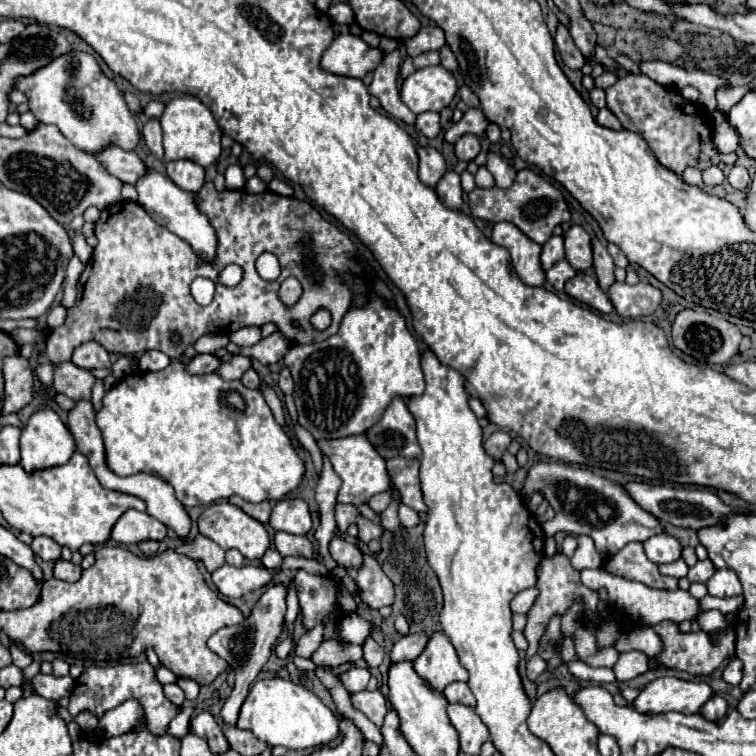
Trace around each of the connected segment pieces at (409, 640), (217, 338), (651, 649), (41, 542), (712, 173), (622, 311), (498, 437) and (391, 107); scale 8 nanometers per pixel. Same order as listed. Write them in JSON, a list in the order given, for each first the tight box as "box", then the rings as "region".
[{"box":[390,633,428,663],"region":[[[418,633],[418,635],[404,635],[404,637],[392,647],[392,653],[390,653],[392,663],[414,661],[414,659],[424,651],[426,641],[428,641],[428,637],[426,637],[424,633]]]},{"box":[194,335,228,353],"region":[[[204,335],[194,343],[194,349],[196,353],[214,353],[226,345],[228,345],[226,335]]]},{"box":[614,625,662,657],"region":[[[650,625],[644,627],[636,627],[630,633],[626,633],[626,637],[622,635],[616,645],[614,645],[620,653],[624,651],[640,651],[648,657],[654,657],[656,653],[660,653],[662,649],[662,641],[660,637],[654,633],[654,629]]]},{"box":[30,537,60,561],"region":[[[34,537],[30,547],[34,555],[38,555],[44,561],[56,561],[60,557],[60,545],[50,537]]]},{"box":[702,165,724,187],"region":[[[712,165],[712,167],[708,167],[704,173],[702,173],[702,177],[704,177],[704,183],[706,183],[706,187],[714,187],[714,185],[722,185],[724,183],[724,173],[722,173],[722,169],[718,169],[716,165]]]},{"box":[608,283,660,319],"region":[[[614,283],[608,289],[608,297],[616,313],[624,319],[652,315],[660,303],[660,291],[648,283]]]},{"box":[484,431,510,461],"region":[[[496,431],[492,433],[486,441],[484,441],[484,451],[494,459],[494,461],[502,461],[502,455],[506,453],[510,445],[510,435],[504,431]]]},{"box":[370,49,416,125],"region":[[[394,49],[384,55],[382,65],[374,71],[374,79],[370,83],[370,93],[376,95],[382,103],[382,109],[392,117],[404,121],[406,125],[414,125],[416,115],[402,103],[398,93],[398,71],[400,71],[400,49]]]}]

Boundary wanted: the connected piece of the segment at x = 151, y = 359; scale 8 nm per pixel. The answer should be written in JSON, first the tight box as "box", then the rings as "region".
{"box":[140,351,170,371],"region":[[[146,351],[142,357],[140,357],[140,369],[142,371],[160,371],[160,369],[164,369],[166,365],[170,363],[170,359],[164,355],[164,353],[160,353],[160,351]]]}

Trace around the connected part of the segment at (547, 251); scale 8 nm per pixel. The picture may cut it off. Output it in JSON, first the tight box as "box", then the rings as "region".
{"box":[540,237,562,271],"region":[[[550,237],[544,247],[542,247],[542,255],[540,255],[540,261],[542,261],[542,269],[548,271],[556,261],[562,261],[562,237]]]}

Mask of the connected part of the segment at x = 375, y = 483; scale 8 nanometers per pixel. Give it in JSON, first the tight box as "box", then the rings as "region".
{"box":[318,435,390,505],"region":[[[364,435],[356,437],[342,437],[342,439],[324,439],[318,441],[320,451],[330,459],[334,471],[342,479],[342,487],[338,493],[340,503],[354,503],[354,505],[364,505],[368,499],[376,493],[382,493],[390,487],[390,477],[386,473],[386,463],[384,459],[376,453],[376,449],[370,445],[370,441]]]}

